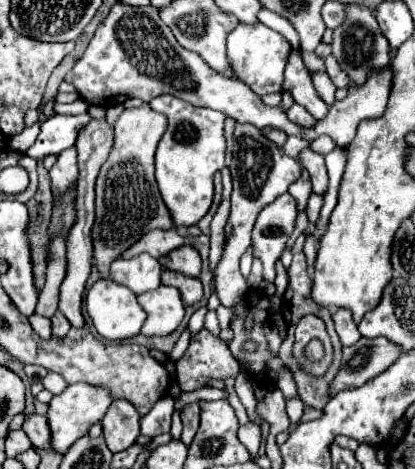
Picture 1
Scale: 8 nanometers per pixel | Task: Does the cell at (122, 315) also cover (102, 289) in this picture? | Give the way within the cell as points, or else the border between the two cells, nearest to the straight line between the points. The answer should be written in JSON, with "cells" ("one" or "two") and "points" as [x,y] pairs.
{"cells":"one","points":[[114,301]]}

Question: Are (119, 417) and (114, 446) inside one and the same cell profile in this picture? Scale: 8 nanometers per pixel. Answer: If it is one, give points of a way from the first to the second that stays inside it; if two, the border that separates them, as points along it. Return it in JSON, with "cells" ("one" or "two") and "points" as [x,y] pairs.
{"cells":"one","points":[[120,432]]}

